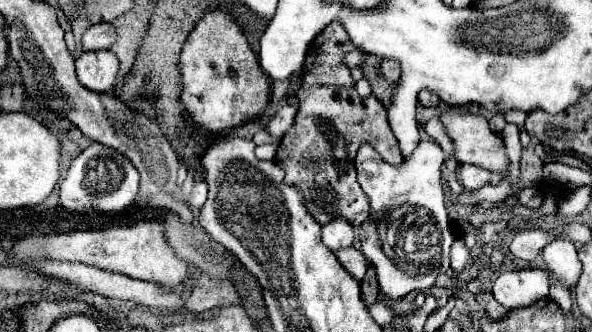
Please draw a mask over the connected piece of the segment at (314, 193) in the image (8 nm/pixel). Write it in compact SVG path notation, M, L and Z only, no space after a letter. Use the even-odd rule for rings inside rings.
M312 85L298 91L296 121L282 137L274 161L280 169L284 169L284 181L302 193L308 213L320 225L338 217L350 221L352 225L362 225L366 217L370 217L368 197L356 181L354 169L356 151L366 141L382 155L384 161L390 161L392 165L400 165L404 159L388 125L386 109L374 95L364 99L358 97L354 87L346 89L342 85ZM372 121L374 129L370 129Z

